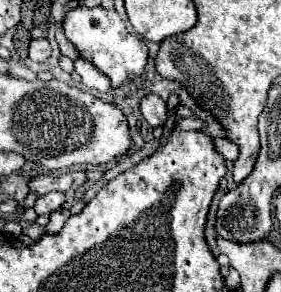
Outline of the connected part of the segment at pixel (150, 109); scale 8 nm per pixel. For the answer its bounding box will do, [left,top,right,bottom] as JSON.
[141,95,167,127]

